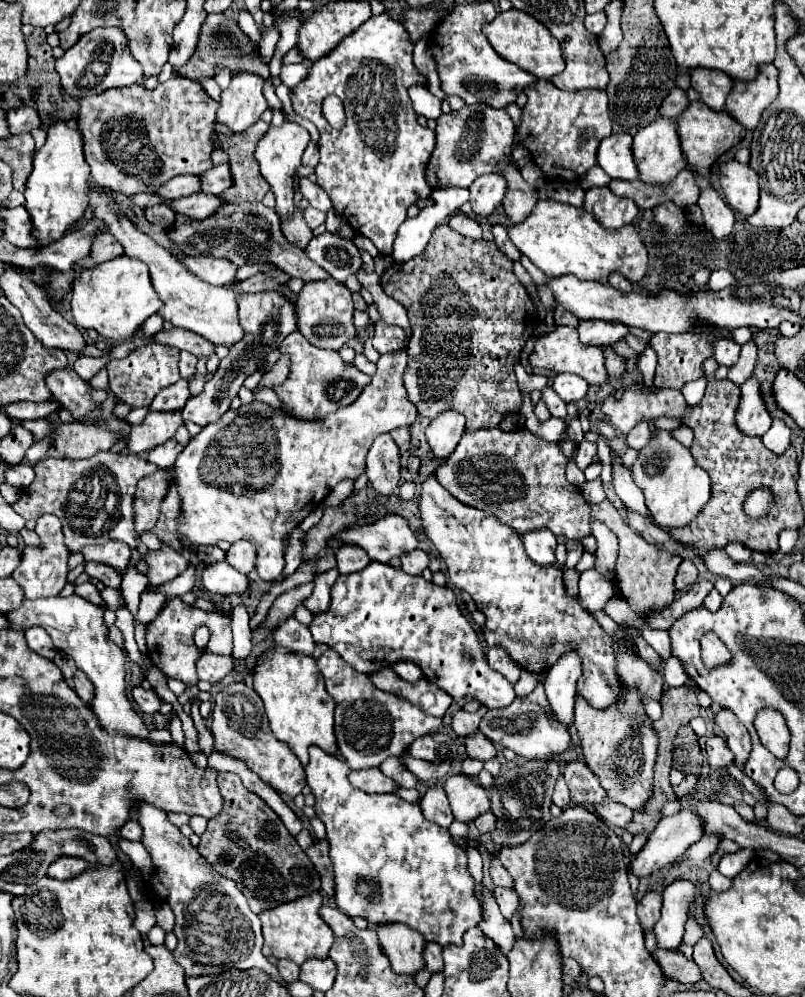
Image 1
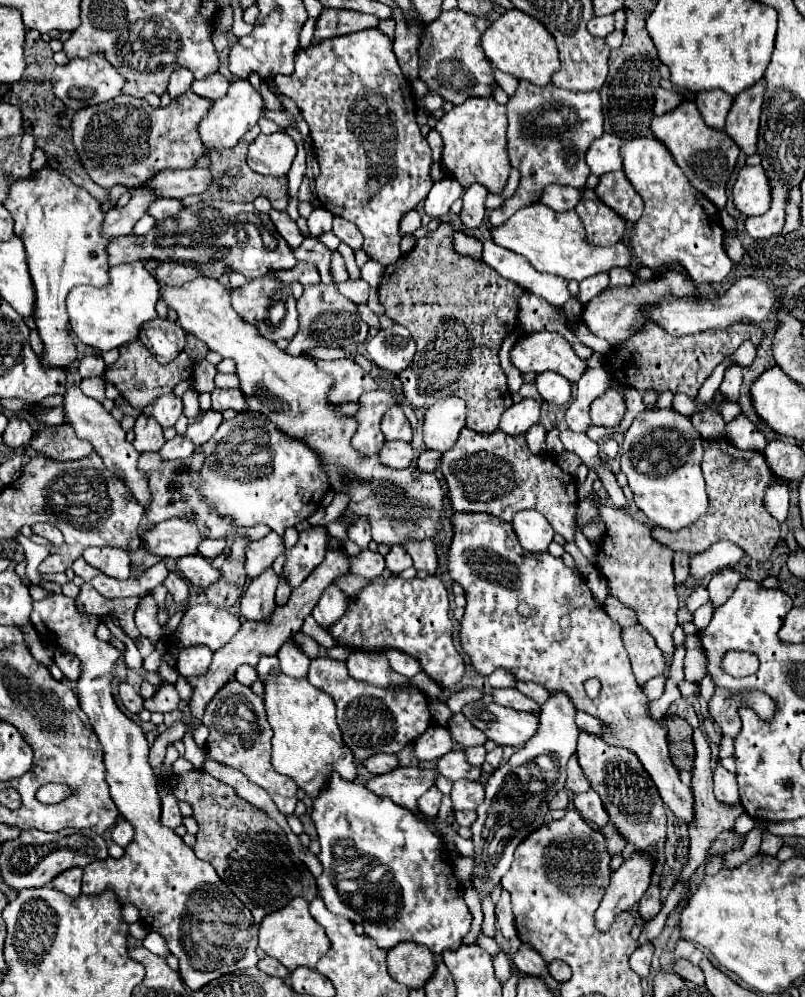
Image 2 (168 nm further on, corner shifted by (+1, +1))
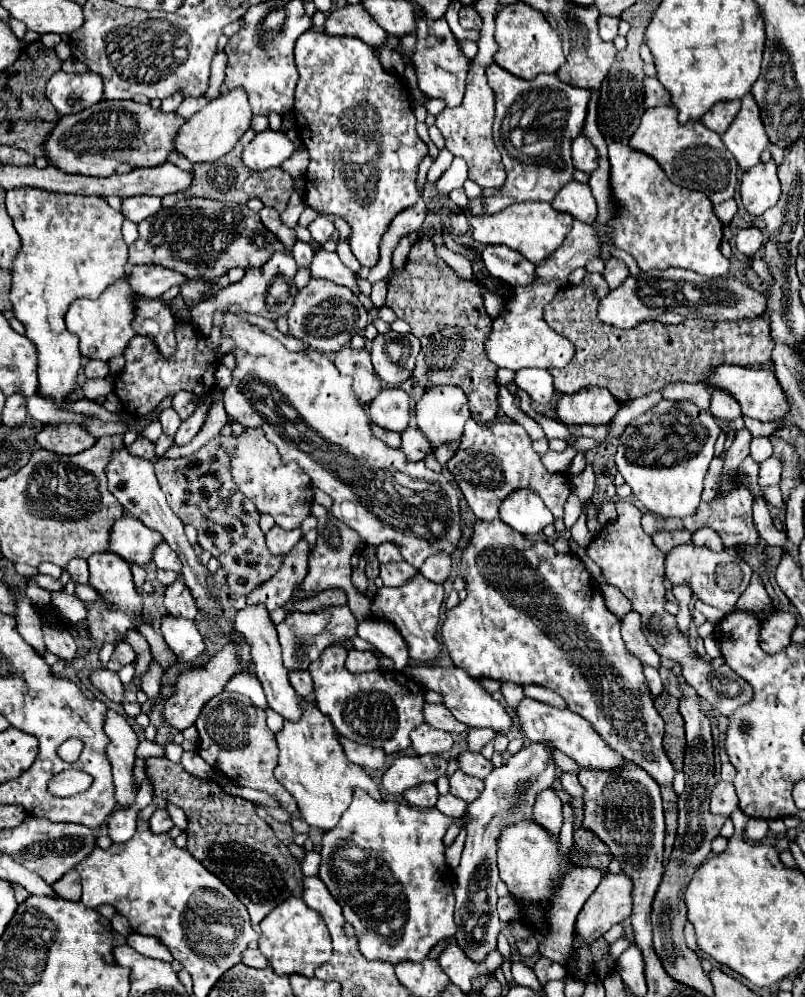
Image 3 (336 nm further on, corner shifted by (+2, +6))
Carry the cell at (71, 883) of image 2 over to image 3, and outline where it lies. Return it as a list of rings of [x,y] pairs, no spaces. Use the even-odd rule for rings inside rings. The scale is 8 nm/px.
[[[72,869],[68,871],[62,879],[58,879],[52,889],[56,891],[58,897],[62,899],[68,899],[68,901],[78,901],[80,895],[82,895],[82,887],[80,887],[80,875]]]

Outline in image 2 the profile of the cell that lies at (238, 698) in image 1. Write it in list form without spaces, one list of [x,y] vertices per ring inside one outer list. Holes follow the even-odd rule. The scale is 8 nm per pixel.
[[[237,680],[229,682],[205,708],[203,724],[209,728],[207,738],[207,756],[219,764],[231,766],[247,776],[249,782],[261,786],[269,794],[281,794],[281,796],[295,796],[297,784],[293,784],[287,776],[281,776],[273,772],[271,760],[269,760],[269,744],[273,730],[269,728],[263,700],[253,694],[251,688],[239,684]]]

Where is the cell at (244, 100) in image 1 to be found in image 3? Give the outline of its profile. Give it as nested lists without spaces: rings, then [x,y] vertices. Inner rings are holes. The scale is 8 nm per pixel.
[[[236,87],[236,91],[230,91],[210,101],[204,109],[200,109],[180,127],[176,137],[176,151],[186,155],[192,163],[216,161],[228,151],[232,151],[238,139],[248,131],[250,123],[252,123],[252,109],[248,103],[248,95],[244,95],[244,87]]]

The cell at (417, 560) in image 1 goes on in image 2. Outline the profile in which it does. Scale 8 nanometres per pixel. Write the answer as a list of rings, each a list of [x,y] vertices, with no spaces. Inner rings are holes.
[[[393,546],[387,554],[385,554],[385,564],[387,564],[387,568],[393,572],[393,574],[399,574],[399,572],[403,572],[405,568],[411,568],[413,564],[411,564],[411,556],[407,554],[407,550],[405,548],[397,548],[397,546]]]

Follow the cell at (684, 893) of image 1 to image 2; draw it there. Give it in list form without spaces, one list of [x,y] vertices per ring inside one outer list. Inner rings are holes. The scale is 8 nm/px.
[[[647,942],[641,948],[637,948],[631,956],[629,956],[629,966],[641,976],[647,978],[649,976],[649,968],[651,968],[651,958],[653,958],[653,944]]]

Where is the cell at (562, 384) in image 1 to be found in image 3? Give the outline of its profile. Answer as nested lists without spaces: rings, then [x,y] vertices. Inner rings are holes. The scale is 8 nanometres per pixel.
[[[540,369],[516,371],[514,383],[520,389],[524,389],[540,405],[548,405],[556,393],[556,389],[552,387],[552,375],[546,369],[544,371],[540,371]]]

